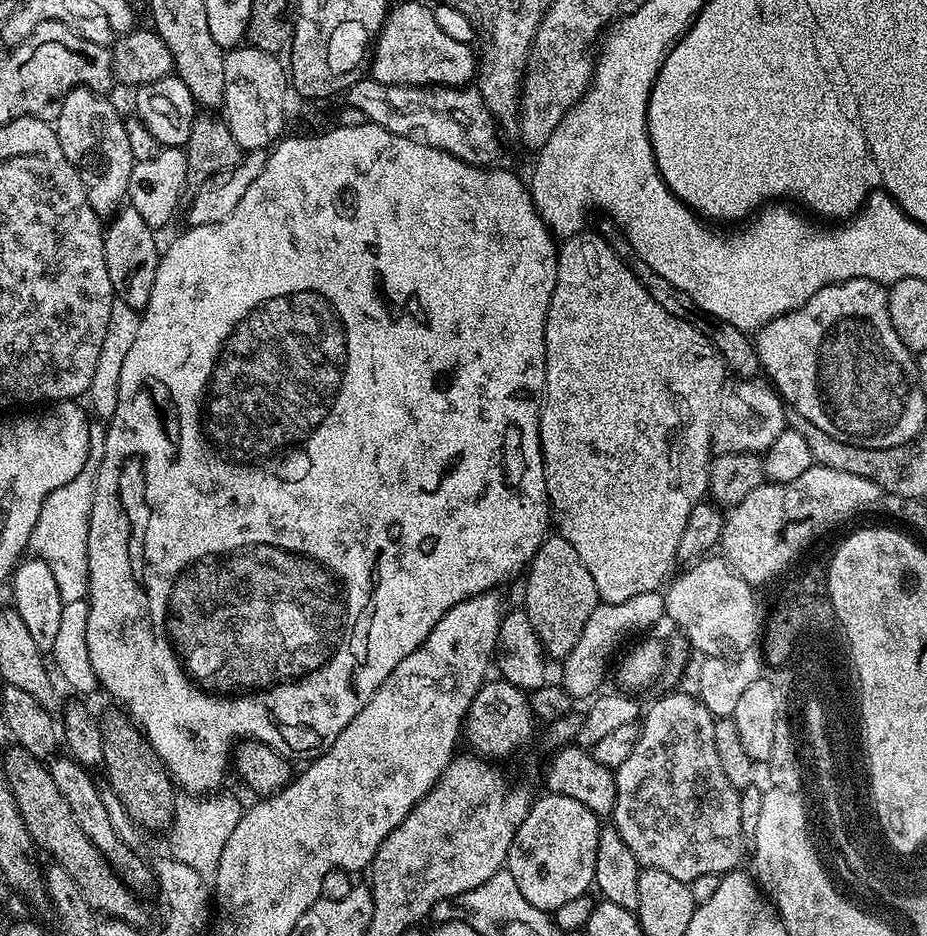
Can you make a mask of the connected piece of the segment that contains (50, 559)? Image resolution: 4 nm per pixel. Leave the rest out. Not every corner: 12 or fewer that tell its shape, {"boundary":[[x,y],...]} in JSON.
{"boundary":[[107,425],[42,502],[27,551],[64,604],[88,595],[88,535]]}

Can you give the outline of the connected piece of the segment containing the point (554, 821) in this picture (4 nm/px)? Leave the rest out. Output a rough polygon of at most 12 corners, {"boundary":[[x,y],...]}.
{"boundary":[[537,799],[508,851],[522,898],[552,914],[593,887],[601,817]]}

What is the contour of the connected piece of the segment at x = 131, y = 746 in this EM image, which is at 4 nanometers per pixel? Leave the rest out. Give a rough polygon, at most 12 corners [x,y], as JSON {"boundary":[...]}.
{"boundary":[[123,711],[100,724],[102,772],[133,824],[162,833],[174,781]]}

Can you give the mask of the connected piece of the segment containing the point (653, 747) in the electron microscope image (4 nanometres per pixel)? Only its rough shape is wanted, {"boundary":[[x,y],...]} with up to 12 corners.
{"boundary":[[688,692],[643,713],[610,817],[641,869],[741,867],[740,792]]}

